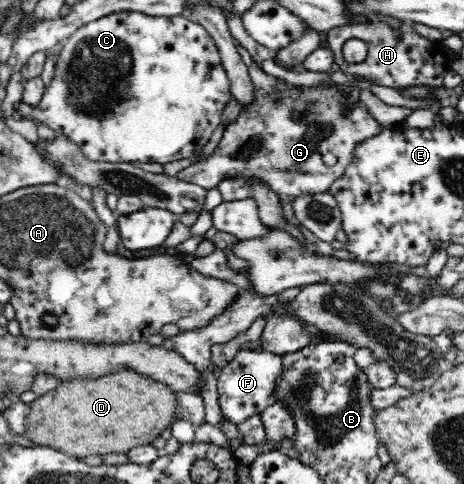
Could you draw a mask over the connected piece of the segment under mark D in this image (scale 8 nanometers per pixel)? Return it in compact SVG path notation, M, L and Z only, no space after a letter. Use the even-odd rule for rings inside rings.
M121 368L115 374L97 378L97 380L77 380L77 382L61 382L61 386L45 392L28 404L25 413L25 428L23 437L34 445L59 448L75 458L87 458L91 455L106 455L110 453L128 454L137 446L150 445L151 442L167 428L167 424L175 416L177 397L165 384L151 378L144 378L137 372Z

